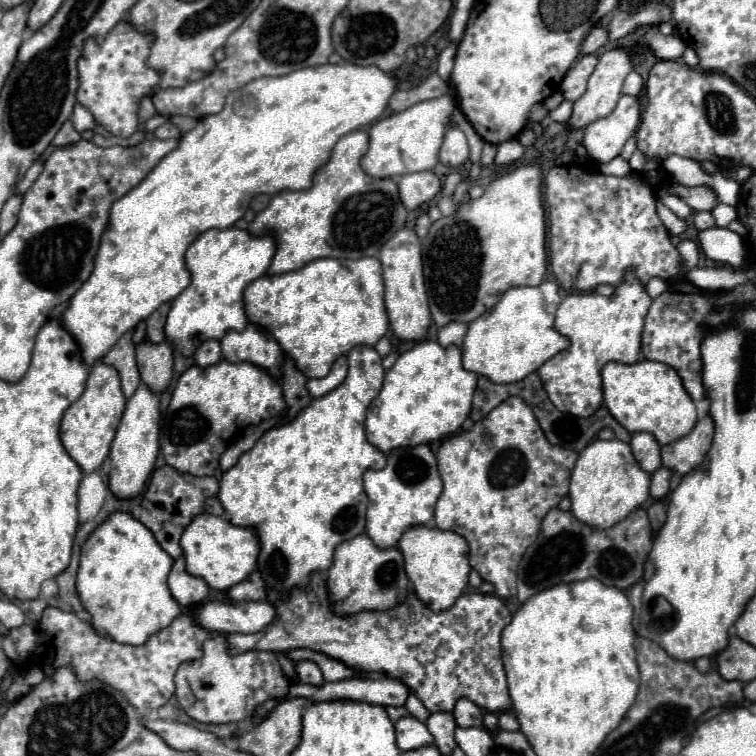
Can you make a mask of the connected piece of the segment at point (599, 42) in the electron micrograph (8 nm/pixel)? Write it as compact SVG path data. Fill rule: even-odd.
M592 28L580 44L580 54L594 54L604 44L606 44L606 30L604 28Z

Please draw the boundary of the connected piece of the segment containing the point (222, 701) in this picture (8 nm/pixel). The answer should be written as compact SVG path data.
M214 634L204 642L204 656L180 664L176 672L176 698L184 712L202 724L240 722L252 716L254 708L266 698L280 698L288 692L290 682L282 676L274 652L244 652L238 656L228 654L226 638Z

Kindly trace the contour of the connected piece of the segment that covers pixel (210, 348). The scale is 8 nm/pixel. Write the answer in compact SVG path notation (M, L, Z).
M208 340L204 342L196 354L194 354L194 362L200 366L200 368L208 368L210 364L218 364L218 360L222 360L222 354L220 354L220 342L218 340Z

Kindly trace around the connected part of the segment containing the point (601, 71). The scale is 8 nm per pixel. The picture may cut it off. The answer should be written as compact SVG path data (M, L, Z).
M610 50L610 52L604 52L600 56L600 62L598 62L596 70L588 78L586 92L574 102L574 110L572 110L572 116L568 120L568 128L570 130L574 130L574 128L586 128L588 124L592 124L596 120L606 118L614 110L614 106L616 106L616 102L618 102L618 98L622 94L624 78L630 72L632 72L632 60L630 60L630 56L628 56L626 50Z

